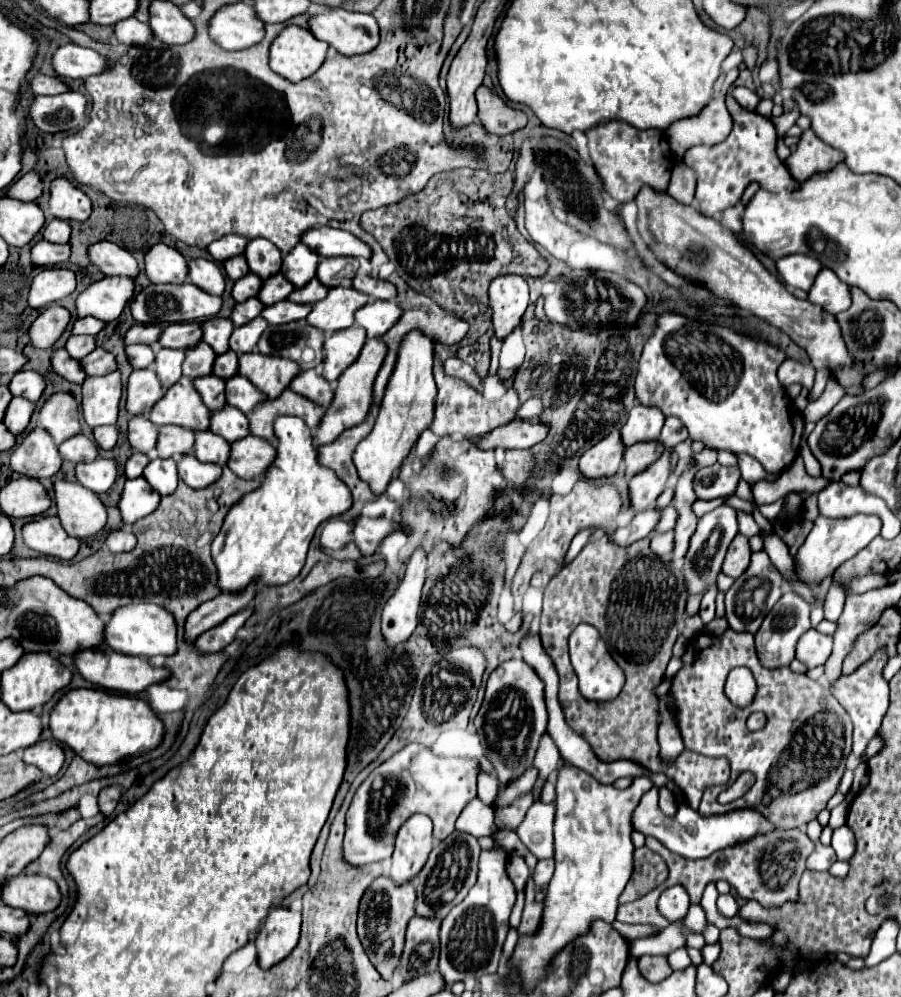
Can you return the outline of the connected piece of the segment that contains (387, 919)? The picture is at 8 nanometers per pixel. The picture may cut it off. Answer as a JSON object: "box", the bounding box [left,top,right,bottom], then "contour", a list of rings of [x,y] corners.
{"box":[358,877,416,979],"contour":[[[376,877],[360,901],[358,911],[358,937],[372,961],[372,965],[382,973],[384,979],[392,979],[392,973],[398,965],[402,947],[404,947],[404,933],[408,921],[416,915],[414,913],[416,889],[414,883],[408,881],[404,885],[396,885],[390,877]]]}

